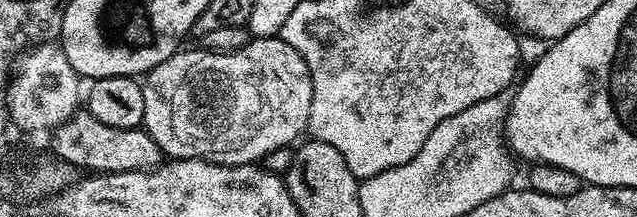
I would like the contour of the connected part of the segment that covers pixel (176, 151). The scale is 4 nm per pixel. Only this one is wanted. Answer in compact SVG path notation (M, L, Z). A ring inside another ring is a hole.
M253 37L242 48L231 50L225 54L216 54L212 50L197 48L187 50L181 48L168 57L165 62L158 64L147 74L143 75L142 85L144 87L144 120L143 129L147 130L158 148L169 159L173 158L201 158L214 164L223 166L250 166L262 160L267 154L280 152L283 146L288 146L301 133L308 128L308 117L310 116L310 100L312 99L312 81L310 80L310 68L306 68L306 60L290 44L286 44L280 37L255 38Z

